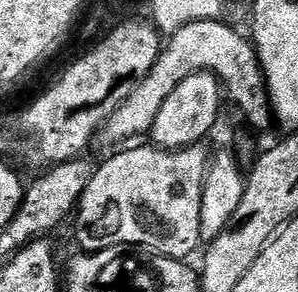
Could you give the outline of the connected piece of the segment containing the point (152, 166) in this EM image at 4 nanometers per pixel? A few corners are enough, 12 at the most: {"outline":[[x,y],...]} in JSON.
{"outline":[[134,144],[76,207],[86,252],[189,259],[212,157]]}

